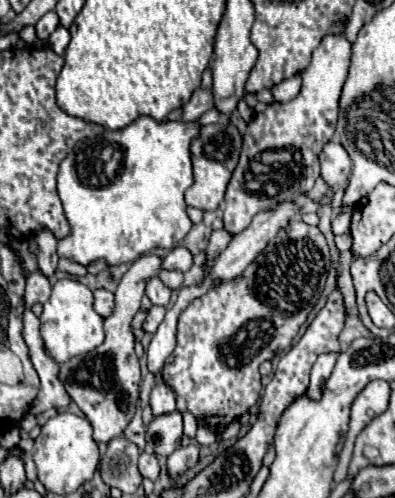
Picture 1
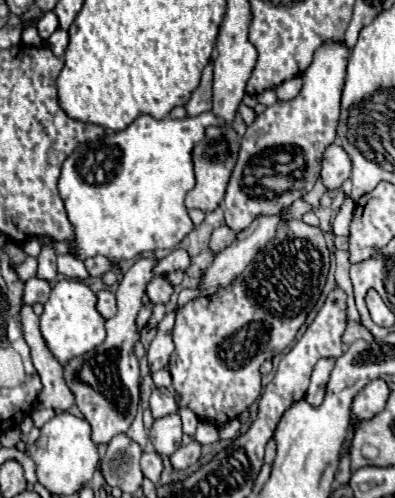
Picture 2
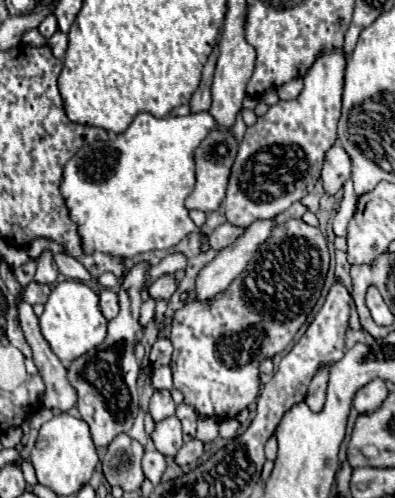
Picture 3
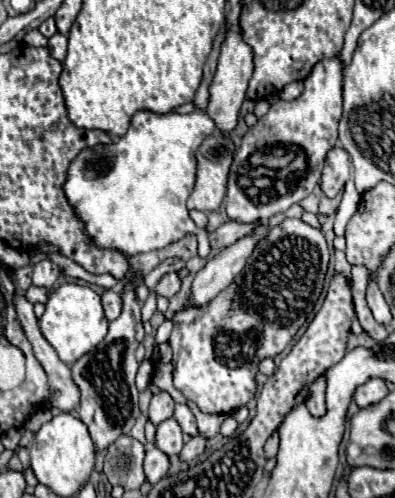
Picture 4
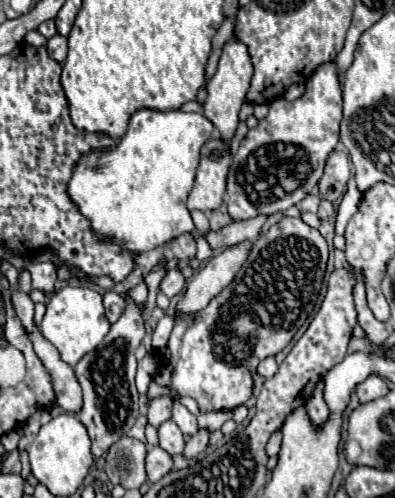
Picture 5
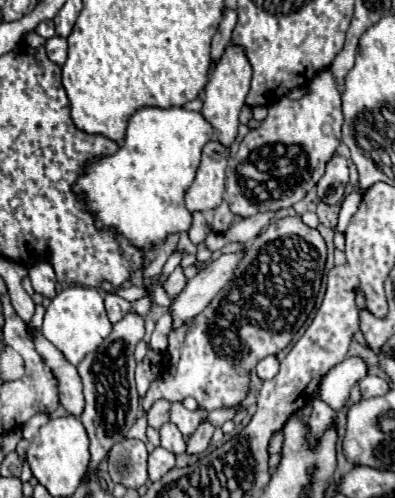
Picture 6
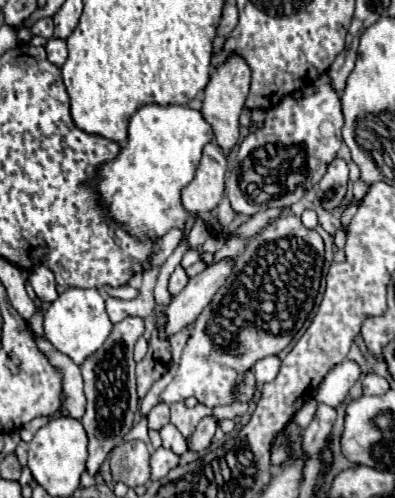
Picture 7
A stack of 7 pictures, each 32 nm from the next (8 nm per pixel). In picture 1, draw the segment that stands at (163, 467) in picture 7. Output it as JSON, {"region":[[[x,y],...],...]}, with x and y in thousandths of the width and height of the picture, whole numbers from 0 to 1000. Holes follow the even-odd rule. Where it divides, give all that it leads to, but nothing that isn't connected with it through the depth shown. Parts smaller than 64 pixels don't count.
{"region":[[[359,908],[359,912],[354,912],[349,940],[354,940],[354,952],[359,952],[365,960],[380,960],[385,968],[390,968],[390,964],[400,960],[400,952],[405,952],[405,932],[400,932],[400,920],[395,920],[395,912]]]}

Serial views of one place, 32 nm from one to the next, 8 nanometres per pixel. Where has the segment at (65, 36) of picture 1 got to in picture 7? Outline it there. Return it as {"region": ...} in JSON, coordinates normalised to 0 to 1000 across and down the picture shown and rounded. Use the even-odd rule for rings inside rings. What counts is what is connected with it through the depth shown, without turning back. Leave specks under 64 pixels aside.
{"region":[[[127,76],[122,88],[116,88],[116,104],[122,104],[122,120],[132,129],[142,129],[147,137],[162,129],[167,120],[167,84],[162,80],[147,80],[147,76]]]}

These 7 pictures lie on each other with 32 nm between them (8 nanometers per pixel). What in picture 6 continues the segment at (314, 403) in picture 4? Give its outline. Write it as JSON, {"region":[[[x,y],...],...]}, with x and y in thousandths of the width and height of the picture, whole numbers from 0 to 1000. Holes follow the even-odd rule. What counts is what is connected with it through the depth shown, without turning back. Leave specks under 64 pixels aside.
{"region":[[[800,791],[785,803],[785,811],[790,811],[790,835],[785,835],[785,847],[780,847],[780,876],[775,880],[795,896],[795,892],[805,892],[810,876],[841,855],[846,839],[851,839],[851,827],[830,811],[805,803]]]}

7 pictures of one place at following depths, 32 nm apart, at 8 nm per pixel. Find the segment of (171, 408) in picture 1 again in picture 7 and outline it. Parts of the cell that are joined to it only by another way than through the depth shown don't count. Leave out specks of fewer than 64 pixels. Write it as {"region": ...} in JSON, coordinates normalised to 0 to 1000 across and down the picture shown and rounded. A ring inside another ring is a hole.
{"region":[[[400,811],[395,819],[385,819],[385,827],[375,831],[375,859],[405,867],[405,859],[415,859],[415,851],[430,847],[430,827],[425,827],[425,811]]]}

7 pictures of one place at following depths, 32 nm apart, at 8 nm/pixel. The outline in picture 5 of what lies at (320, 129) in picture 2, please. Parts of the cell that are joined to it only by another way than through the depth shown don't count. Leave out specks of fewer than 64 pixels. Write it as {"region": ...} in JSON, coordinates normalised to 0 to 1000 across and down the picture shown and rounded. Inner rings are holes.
{"region":[[[846,124],[810,133],[775,165],[775,185],[734,205],[704,197],[673,237],[628,261],[577,341],[572,410],[592,442],[694,430],[754,410],[805,369],[820,329],[861,281],[866,181]]]}

